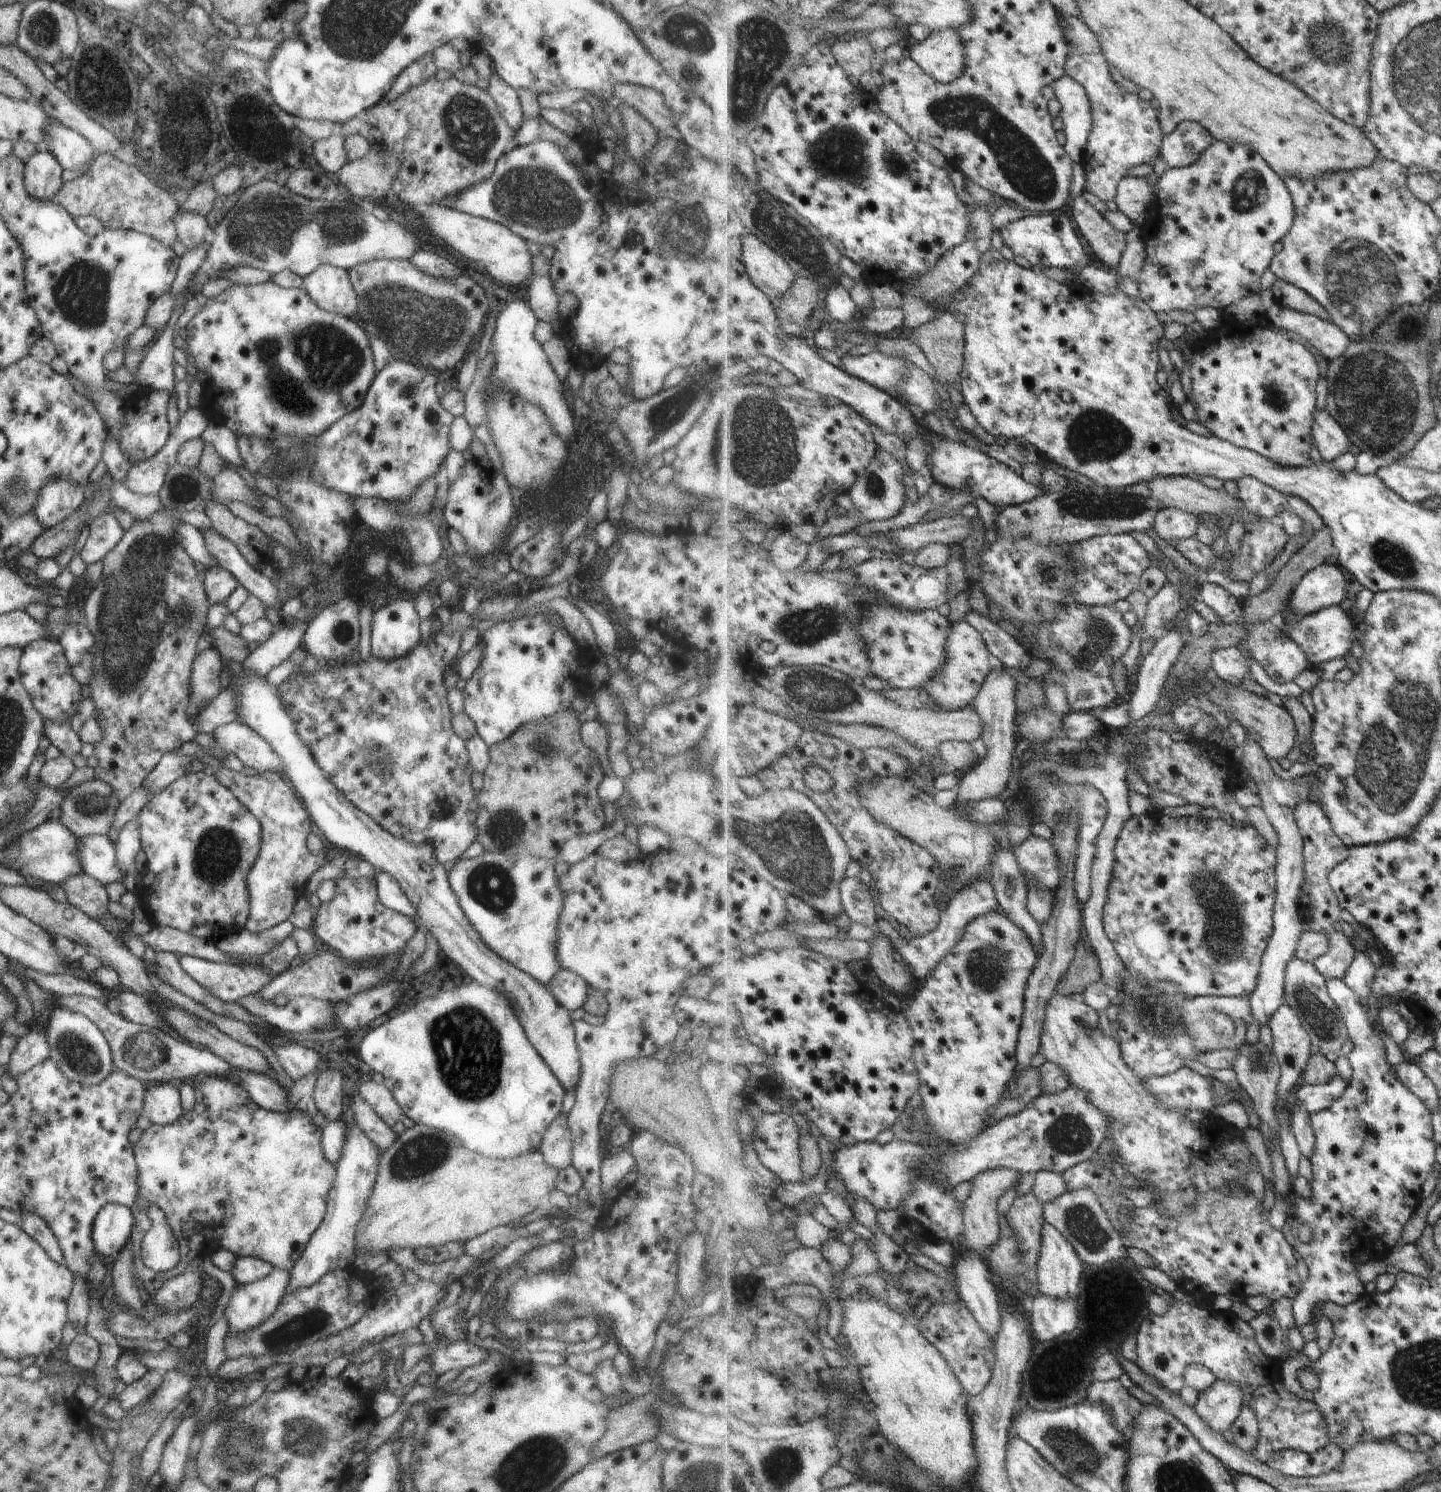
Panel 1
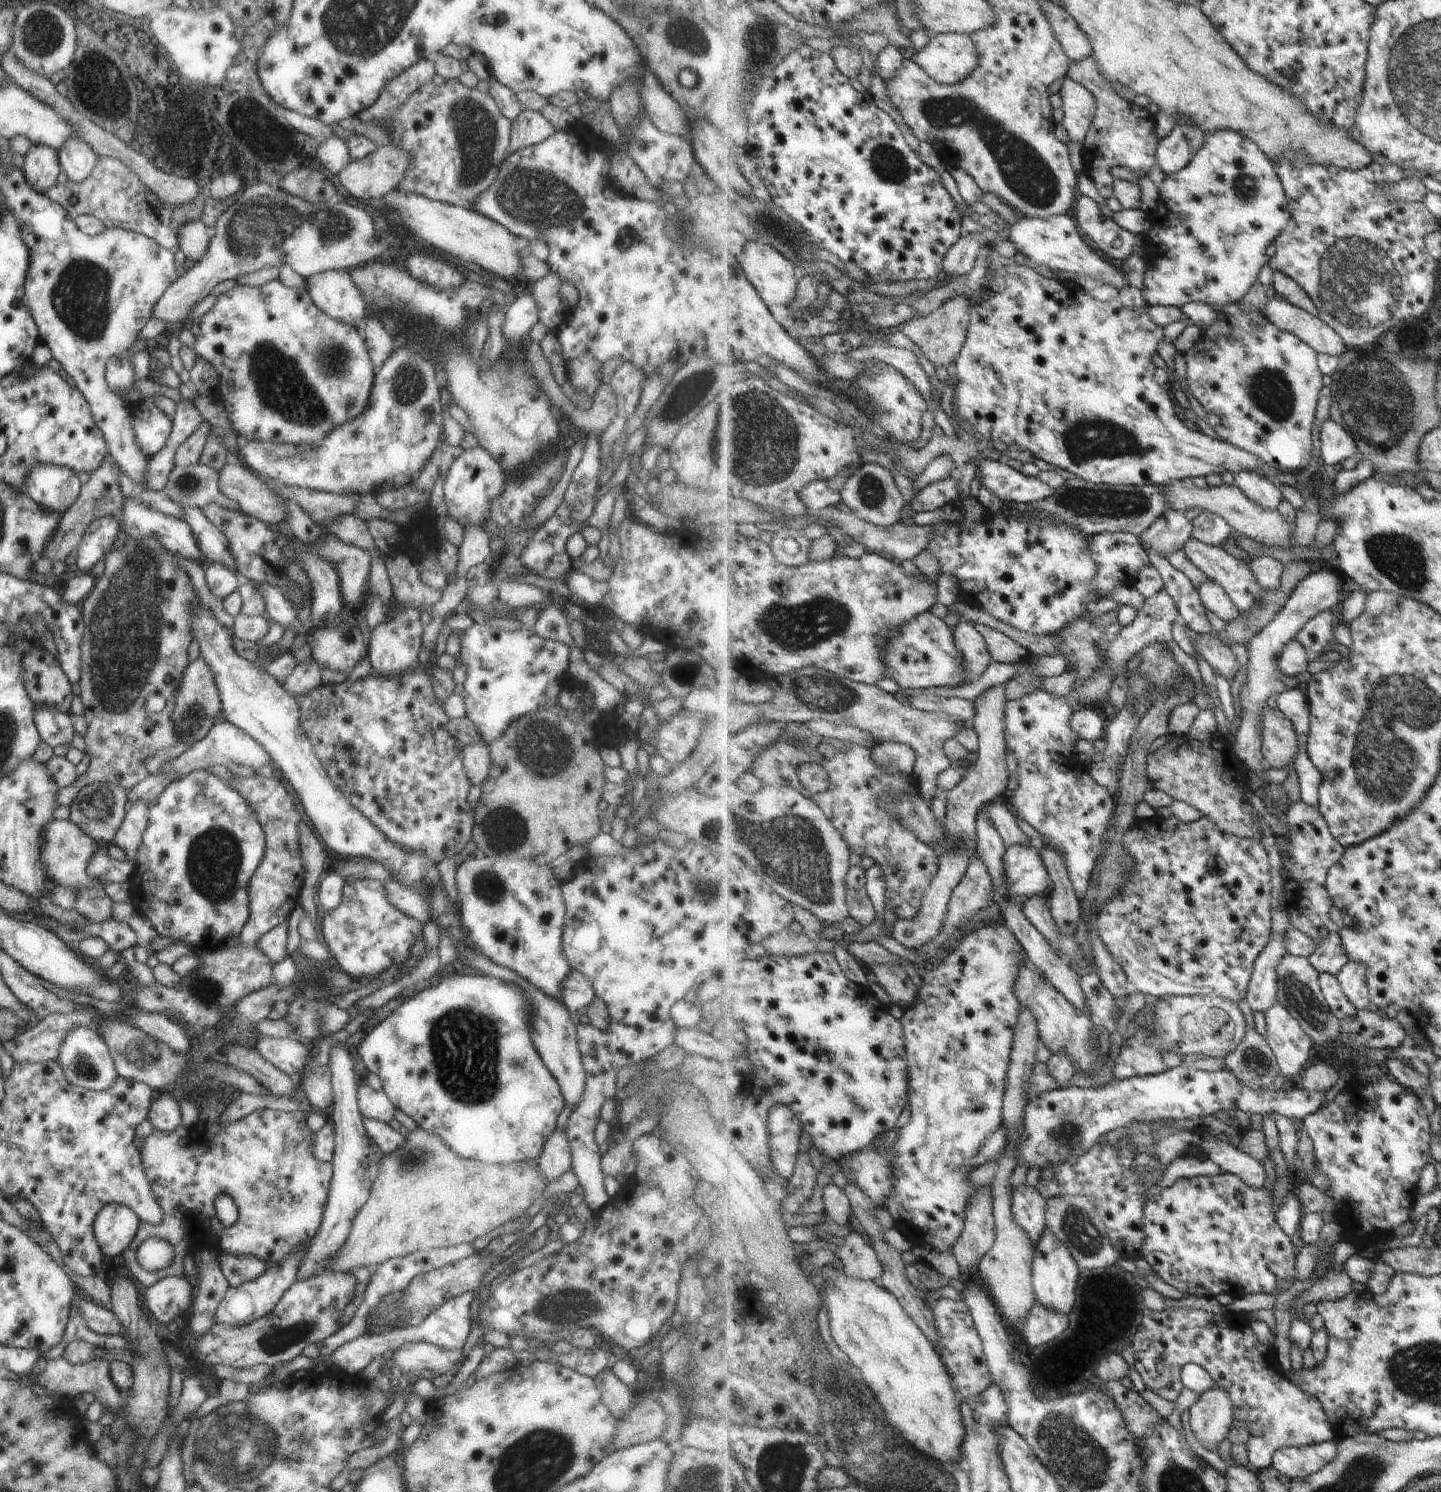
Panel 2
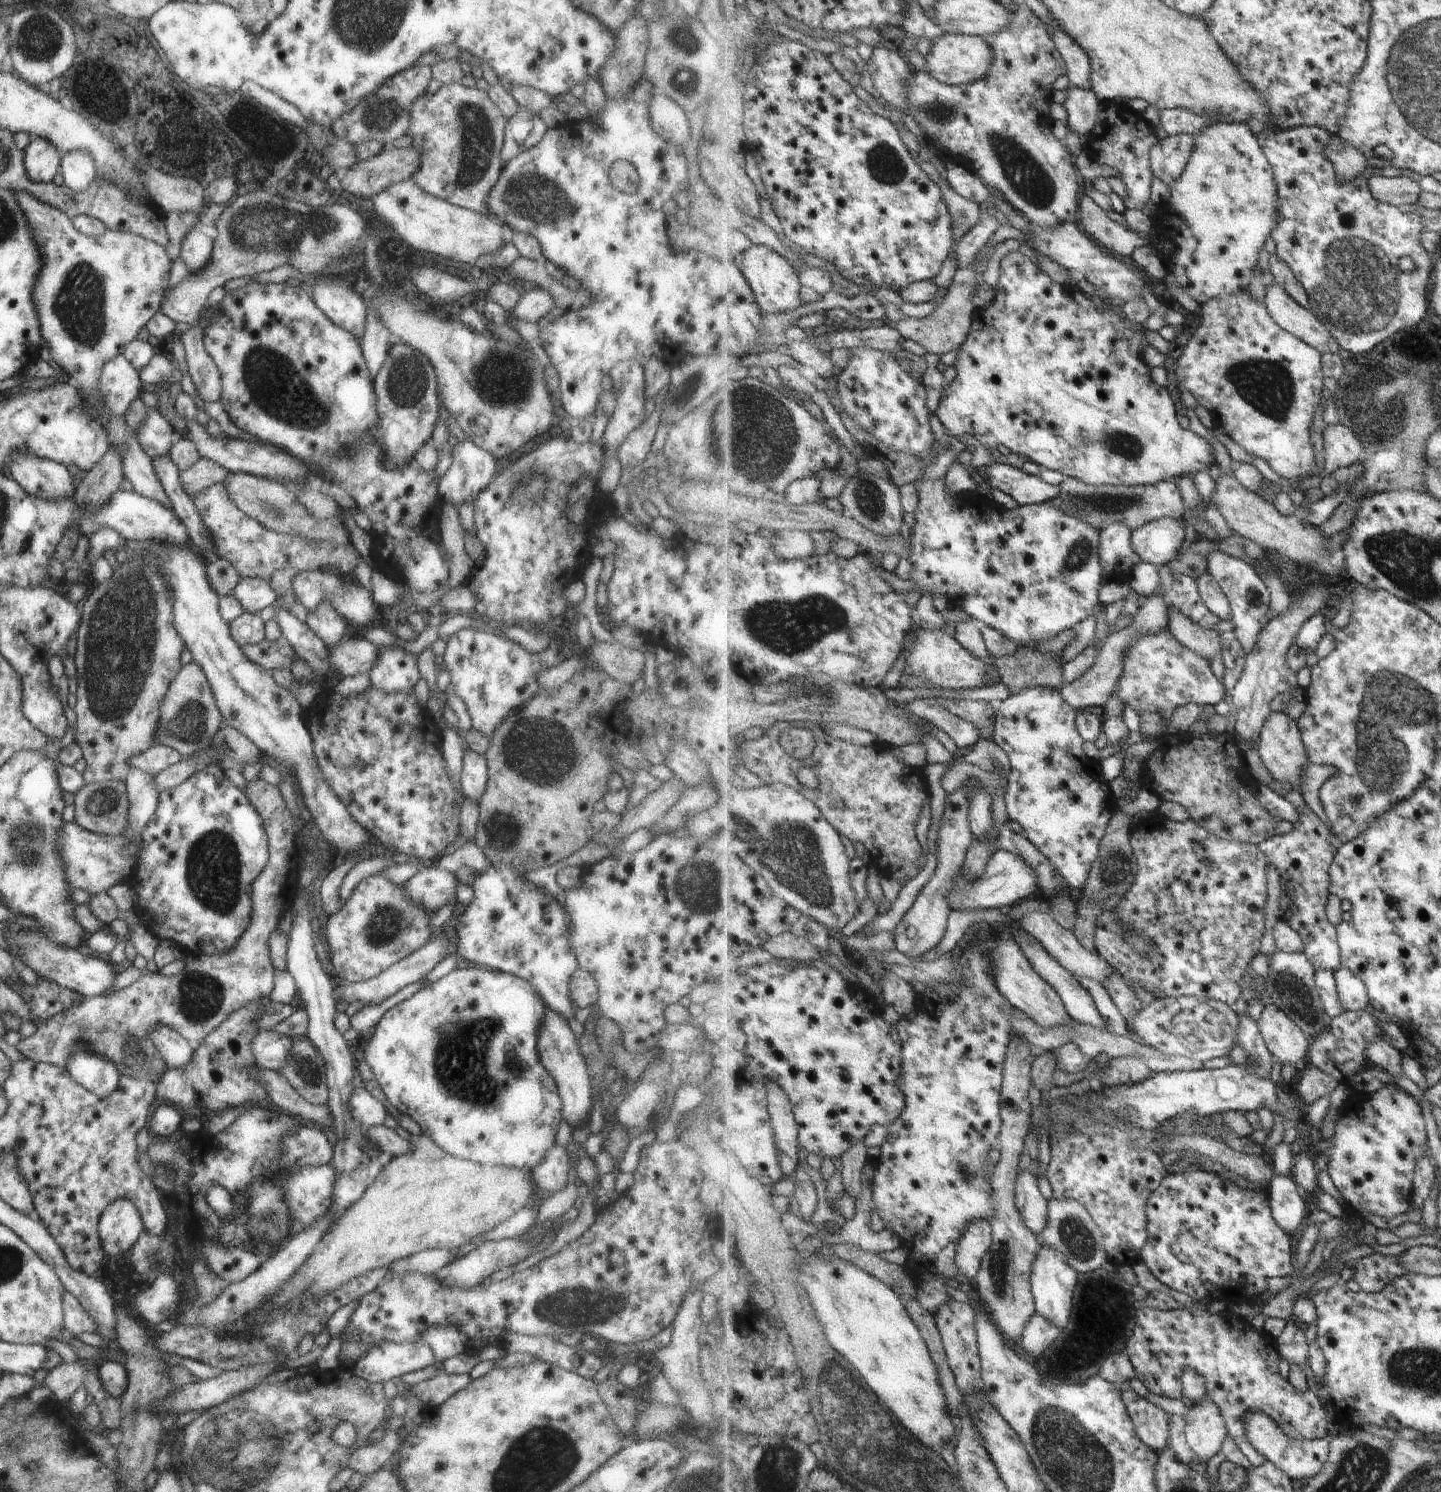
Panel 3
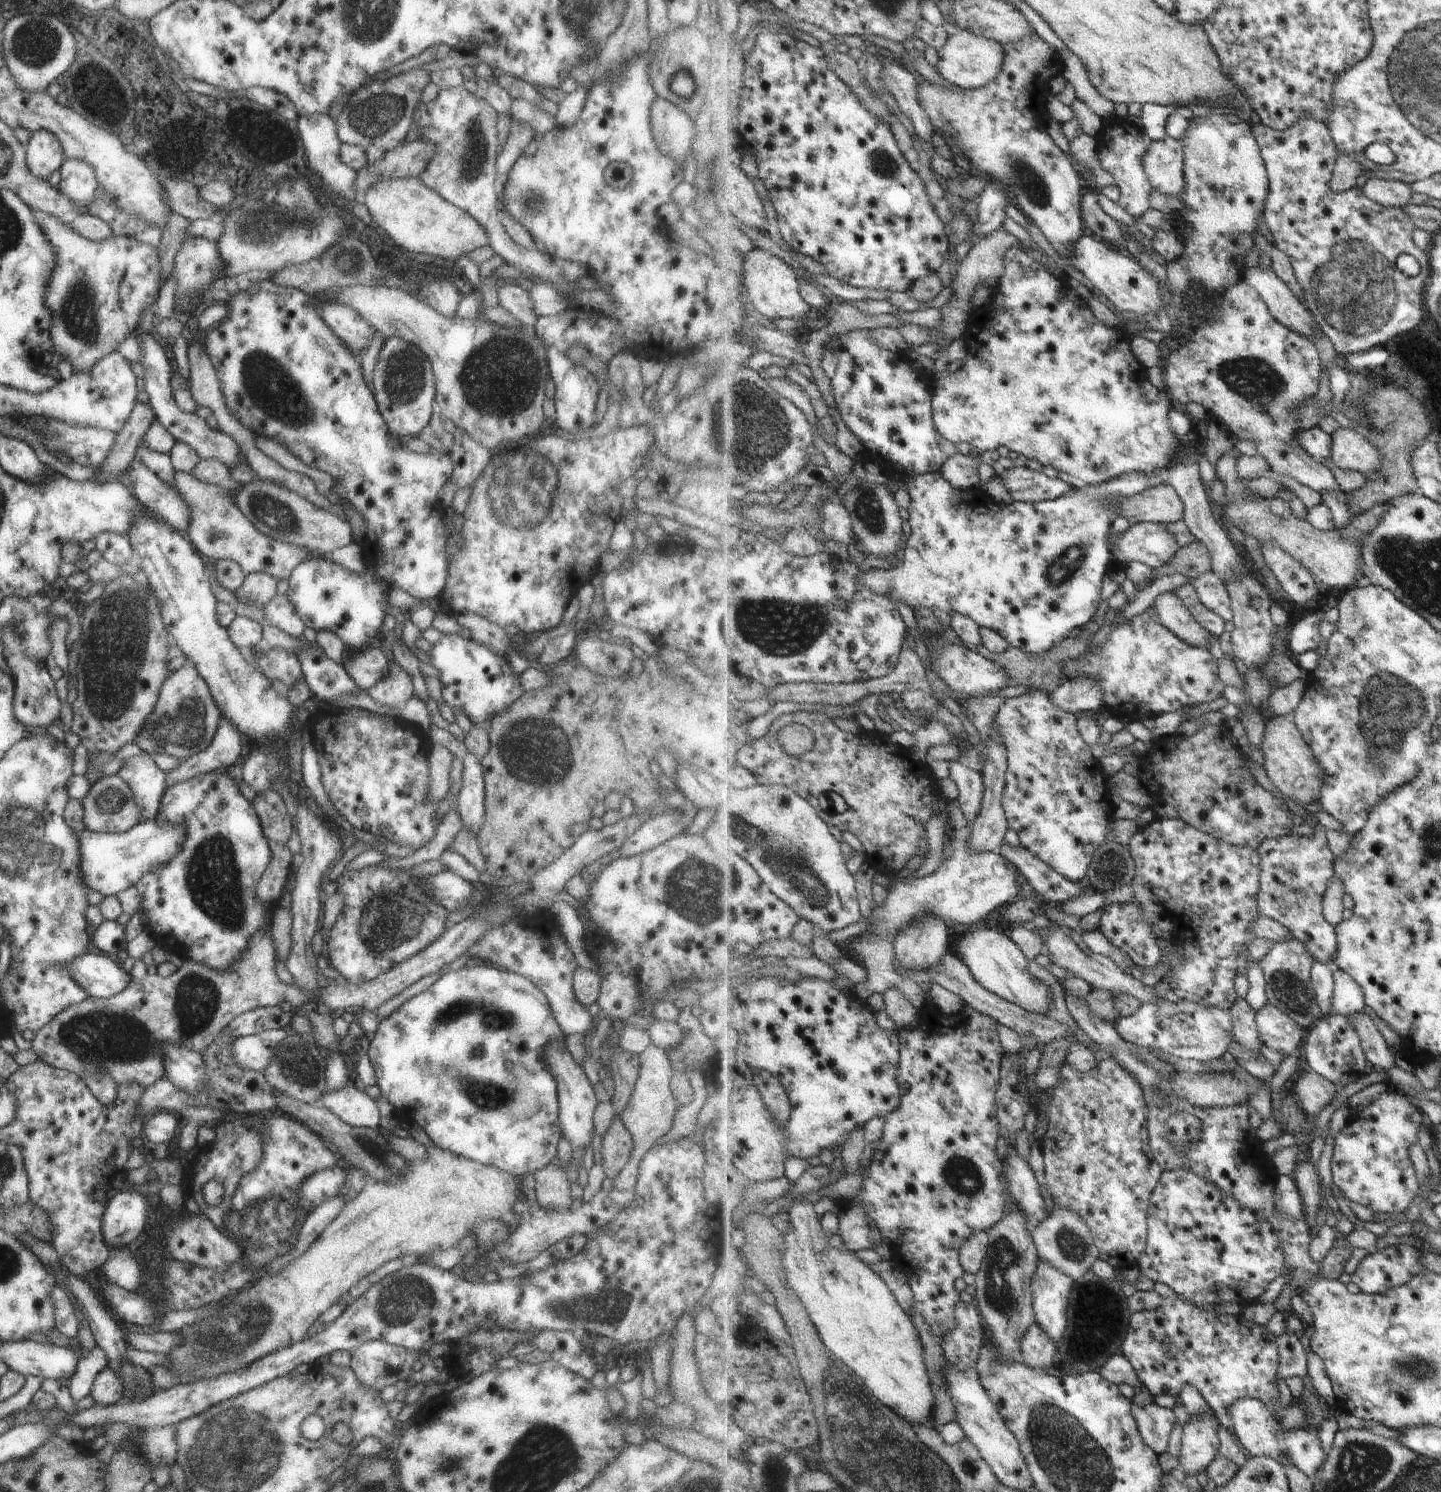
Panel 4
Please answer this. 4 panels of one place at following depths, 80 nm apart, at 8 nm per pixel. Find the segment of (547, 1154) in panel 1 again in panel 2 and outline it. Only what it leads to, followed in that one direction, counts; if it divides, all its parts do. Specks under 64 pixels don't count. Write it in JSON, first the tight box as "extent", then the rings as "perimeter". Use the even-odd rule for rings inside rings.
{"extent":[537,1128,570,1182],"perimeter":[[[555,1128],[549,1134],[537,1159],[538,1169],[546,1182],[560,1177],[570,1169],[570,1146],[564,1131]]]}

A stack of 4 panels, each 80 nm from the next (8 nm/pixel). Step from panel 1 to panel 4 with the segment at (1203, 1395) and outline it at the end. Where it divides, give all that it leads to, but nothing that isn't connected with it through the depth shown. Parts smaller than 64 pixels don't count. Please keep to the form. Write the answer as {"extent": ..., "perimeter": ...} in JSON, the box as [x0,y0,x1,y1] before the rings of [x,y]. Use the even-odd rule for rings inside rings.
{"extent":[1178,1413,1223,1474],"perimeter":[[[1201,1413],[1189,1417],[1183,1425],[1182,1447],[1178,1457],[1187,1474],[1205,1471],[1220,1454],[1219,1428],[1223,1418]]]}

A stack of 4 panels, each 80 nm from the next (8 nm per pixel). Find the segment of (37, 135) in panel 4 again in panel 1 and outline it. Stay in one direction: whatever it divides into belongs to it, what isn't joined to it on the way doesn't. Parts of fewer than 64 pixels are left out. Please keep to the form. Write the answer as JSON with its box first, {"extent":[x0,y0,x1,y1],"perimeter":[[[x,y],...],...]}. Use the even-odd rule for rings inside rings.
{"extent":[22,146,61,201],"perimeter":[[[38,146],[22,168],[25,192],[33,198],[51,201],[61,188],[61,165],[43,146]]]}

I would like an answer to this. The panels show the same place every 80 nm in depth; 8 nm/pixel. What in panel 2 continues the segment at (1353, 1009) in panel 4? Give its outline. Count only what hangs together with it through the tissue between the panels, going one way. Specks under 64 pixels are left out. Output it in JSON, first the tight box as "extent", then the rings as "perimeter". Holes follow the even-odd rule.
{"extent":[1338,960,1373,1010],"perimeter":[[[1350,960],[1338,974],[1342,989],[1353,1006],[1359,1010],[1373,1007],[1367,982],[1367,971],[1368,966],[1365,966],[1365,963]]]}

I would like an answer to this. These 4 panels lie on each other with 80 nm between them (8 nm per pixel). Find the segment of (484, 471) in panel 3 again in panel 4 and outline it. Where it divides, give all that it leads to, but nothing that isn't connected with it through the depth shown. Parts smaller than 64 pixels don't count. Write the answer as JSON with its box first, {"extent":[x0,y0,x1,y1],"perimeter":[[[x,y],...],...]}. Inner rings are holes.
{"extent":[448,427,491,488],"perimeter":[[[455,427],[452,433],[453,444],[451,449],[448,450],[448,457],[452,464],[452,471],[448,480],[454,484],[454,488],[470,486],[472,488],[474,482],[478,479],[478,476],[482,473],[483,466],[489,462],[489,454],[491,451],[481,446],[480,443],[476,443],[470,439],[470,436],[459,427]]]}

